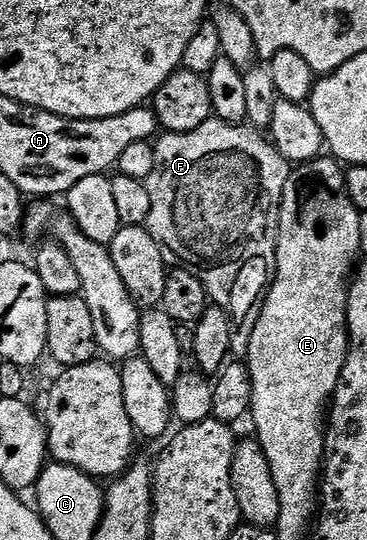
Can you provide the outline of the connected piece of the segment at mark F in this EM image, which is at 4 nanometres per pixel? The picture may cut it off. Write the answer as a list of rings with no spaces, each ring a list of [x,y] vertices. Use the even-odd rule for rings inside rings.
[[[218,118],[206,120],[197,126],[197,130],[160,135],[160,140],[153,144],[153,174],[145,182],[149,190],[149,218],[145,227],[163,246],[166,255],[199,278],[210,299],[230,313],[235,323],[231,343],[239,350],[249,346],[253,323],[248,321],[258,313],[260,301],[271,287],[283,191],[293,171],[292,165],[275,149],[270,139],[263,137],[262,140],[259,136],[262,135],[250,127],[226,124]]]

